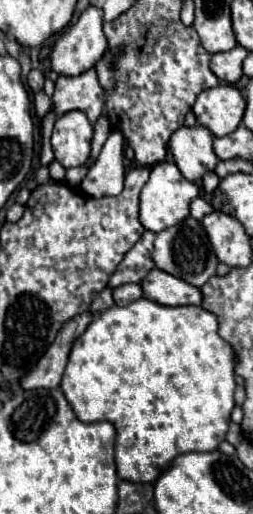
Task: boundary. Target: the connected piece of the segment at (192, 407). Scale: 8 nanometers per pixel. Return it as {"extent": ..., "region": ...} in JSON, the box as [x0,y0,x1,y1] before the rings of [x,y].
{"extent":[60,298,236,482],"region":[[[140,298],[128,306],[112,306],[108,308],[104,314],[96,316],[90,326],[86,328],[86,332],[74,342],[68,364],[66,364],[66,372],[62,376],[62,384],[60,384],[64,396],[68,398],[74,414],[82,420],[82,422],[100,422],[100,420],[108,420],[114,424],[116,428],[116,468],[118,468],[118,476],[122,480],[130,480],[130,482],[154,482],[166,468],[170,468],[172,460],[178,454],[186,454],[186,452],[204,452],[204,450],[216,450],[220,446],[220,442],[226,438],[228,432],[228,424],[230,424],[230,412],[234,408],[234,390],[236,390],[236,382],[234,382],[234,350],[232,346],[218,334],[218,318],[200,308],[200,306],[160,306],[148,298]]]}

